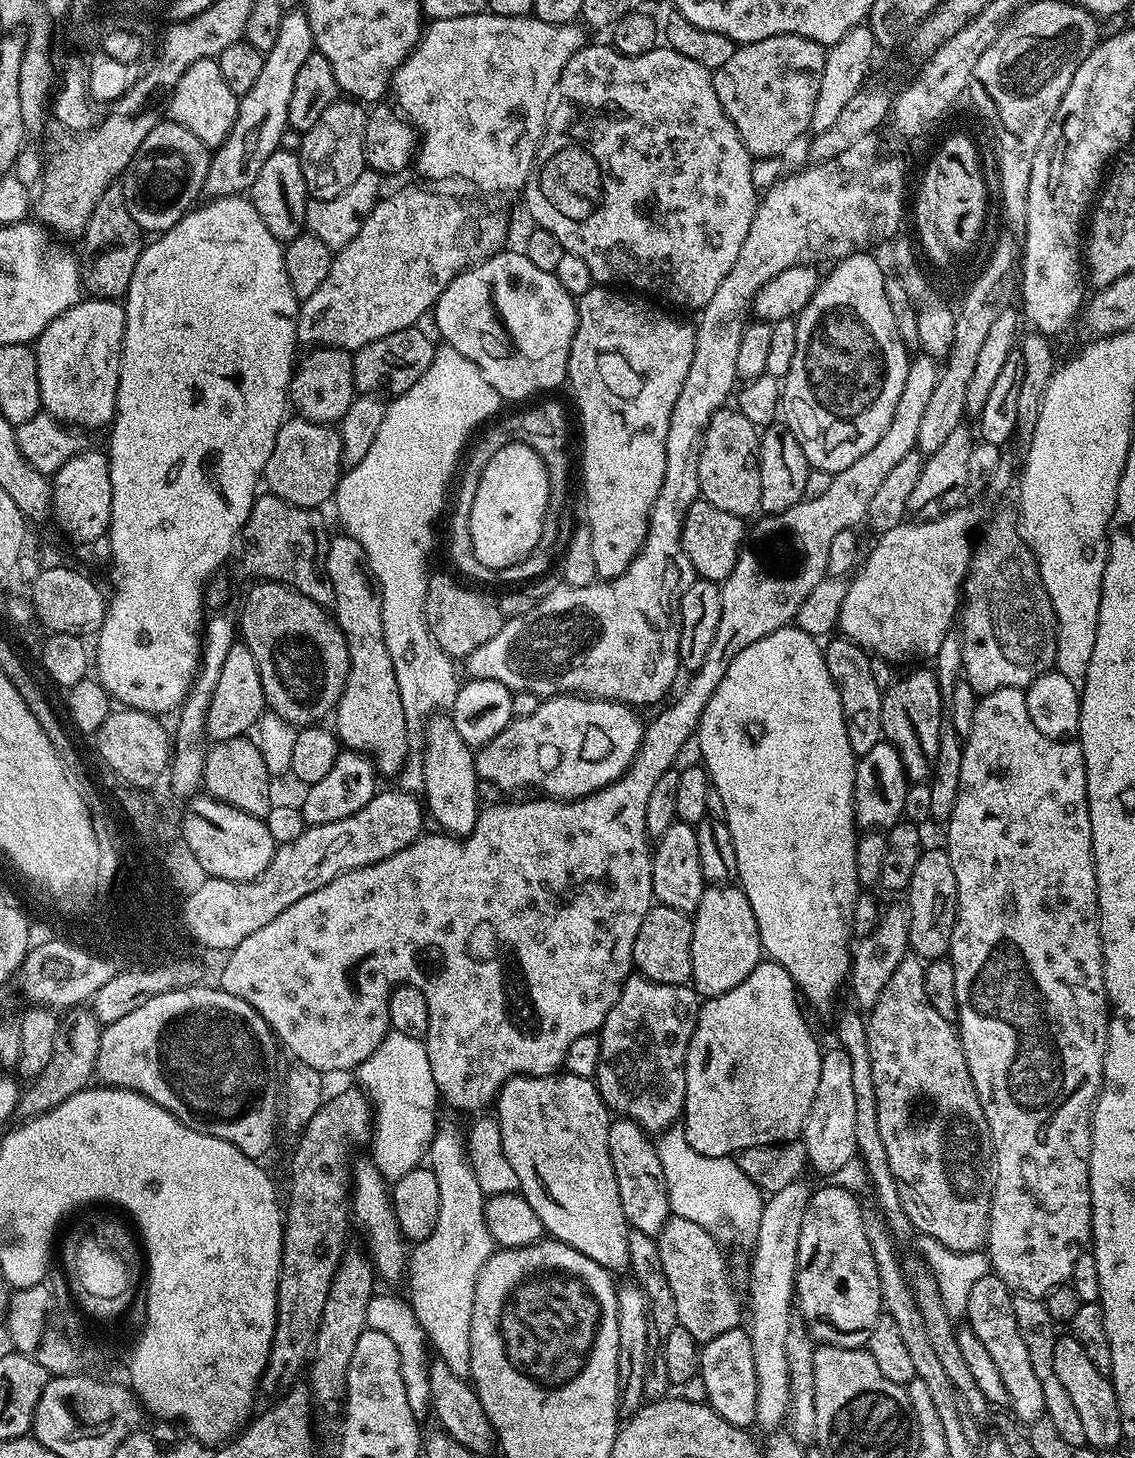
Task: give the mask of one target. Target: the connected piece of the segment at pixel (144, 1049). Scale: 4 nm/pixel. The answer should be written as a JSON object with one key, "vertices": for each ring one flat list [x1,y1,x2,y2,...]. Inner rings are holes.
{"vertices":[[201,982,195,984,192,988,163,992,154,998,150,998,150,1002,142,1002,142,1006,138,1006,138,1010,130,1010,130,1014,126,1014,126,1018,118,1018,118,1022,103,1025,100,1033,100,1045,98,1046,98,1058,96,1059,94,1076,101,1085,114,1088,133,1088,136,1092,141,1092,143,1096,150,1098,155,1104,162,1106,170,1114,174,1114,174,1118,178,1118,186,1126,190,1126,202,1134,210,1134,214,1138,222,1138,226,1142,230,1142,238,1150,242,1150,242,1154,246,1154,254,1161,259,1161,261,1159,260,1156,266,1155,271,1150,272,1143,276,1140,276,1128,278,1132,278,1072,276,1076,276,1071,278,1070,278,1052,276,1051,276,1048,278,1049,278,1041,266,1021,245,1000,224,991,219,986,207,988,206,985,207,983],[236,1052,238,1052,238,1056,258,1056,258,1060,254,1060,252,1074,248,1074,248,1078,252,1076,250,1082,242,1080,242,1084,237,1084,238,1096,236,1096,236,1087,232,1088,232,1056,236,1056]]}

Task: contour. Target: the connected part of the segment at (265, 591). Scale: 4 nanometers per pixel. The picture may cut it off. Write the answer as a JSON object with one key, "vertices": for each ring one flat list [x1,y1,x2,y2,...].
{"vertices":[[272,580,256,582,238,615,238,632,250,654,254,654,262,678,264,703,273,717,280,717,293,726,316,726,335,713,348,677,348,651,346,638,325,605,316,604,287,584,276,584]]}

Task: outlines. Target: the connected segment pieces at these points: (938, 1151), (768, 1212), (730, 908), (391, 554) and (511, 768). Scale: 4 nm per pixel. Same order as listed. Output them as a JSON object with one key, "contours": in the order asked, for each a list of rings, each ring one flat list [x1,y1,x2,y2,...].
{"contours":[[[915,954,904,956,867,1013,878,1131,913,1229,955,1252,978,1252,985,1247,988,1238,994,1187,990,1175,988,1119,984,1117,984,1107,974,1090,966,1054,953,1021,942,1018,942,1014,934,1010,930,998,926,998,924,965,925,961]],[[799,1178,784,1186,782,1190,771,1194,764,1203,762,1219,759,1223,758,1234,754,1241,754,1256,750,1274,750,1326,748,1333,753,1347,755,1372,757,1374,757,1425,772,1424,768,1426,780,1426,785,1423,788,1414,788,1403,790,1402,789,1371,786,1365,786,1337,789,1330,789,1322,792,1319,790,1306,792,1307,795,1297,796,1264,798,1236,801,1234,802,1218,805,1217,805,1208,812,1197,812,1186]],[[708,886,704,900,698,902,692,916,692,978,691,987,701,997,709,998,734,990,762,960,758,922,743,888,739,886]],[[447,346,437,347,434,362,430,362,430,366,426,370,426,374,422,374,422,378,418,378,418,382,414,382,414,386,410,386,408,392,402,393,395,397,385,407,384,417,382,418,382,426,378,426,378,434,374,438,374,442,370,446,370,450,366,450,366,458,362,458,362,462,351,465,341,475,340,484,334,493,334,505,336,504,336,512,340,515,340,520,344,523,343,531,349,536,353,536,355,540,362,546,365,558,368,559,368,567,374,577,375,583,378,585,378,591,382,598,382,630,386,634,386,650,390,650,390,662,394,662,394,678,398,678,398,694,402,694,402,710,406,714,406,722,408,723,409,733,416,734,425,727,426,721,437,715,441,710,451,709,452,703,456,700,456,695,460,689,461,681,456,680,456,668,453,657,448,656,438,646,438,642,434,642,434,638,428,629,428,623,424,620,424,603,426,602,426,590,428,589,428,578,430,569,428,569,428,555,432,552,432,539,436,536,436,519,440,516,440,511,444,508,444,495,448,492,448,479,452,476,452,467,456,464,456,459,465,451,464,439,483,422,487,416,495,414,502,407,500,395,494,390,494,386,490,386,490,382,486,382,486,378,482,374,482,370,478,370,478,366,470,358,466,358,462,354,458,354,458,350]],[[557,694,541,699,538,710,534,710,534,714,527,715,526,718,514,718,506,726,506,730,502,730,502,734,498,734,490,742,479,745,478,751,475,753,476,775,481,781,489,780,492,784,497,784,500,788,512,792,515,788,537,788,537,793,543,794,548,798,558,800,576,800,580,796,589,796,592,792,597,792,599,788,605,788,607,784,613,784,622,773,634,762,634,758,640,749,640,743,644,737,645,721,636,717,637,709,635,707,621,704,619,700,601,700,590,696,582,696,579,694]]]}

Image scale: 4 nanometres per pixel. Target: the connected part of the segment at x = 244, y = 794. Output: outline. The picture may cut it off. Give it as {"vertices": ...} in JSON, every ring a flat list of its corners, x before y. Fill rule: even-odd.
{"vertices":[[247,735,213,743,204,757,203,791,216,800,226,802,251,816,266,818,274,807,272,800,273,777,267,772,260,748]]}

